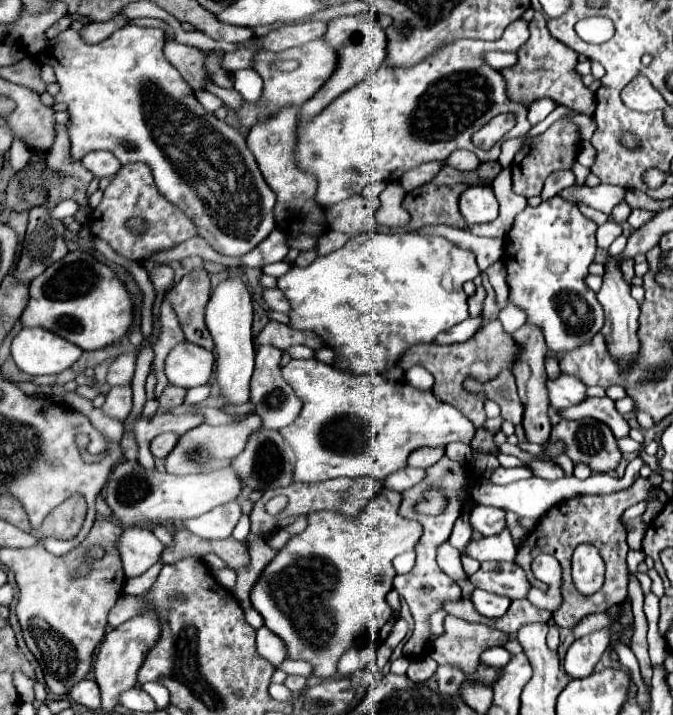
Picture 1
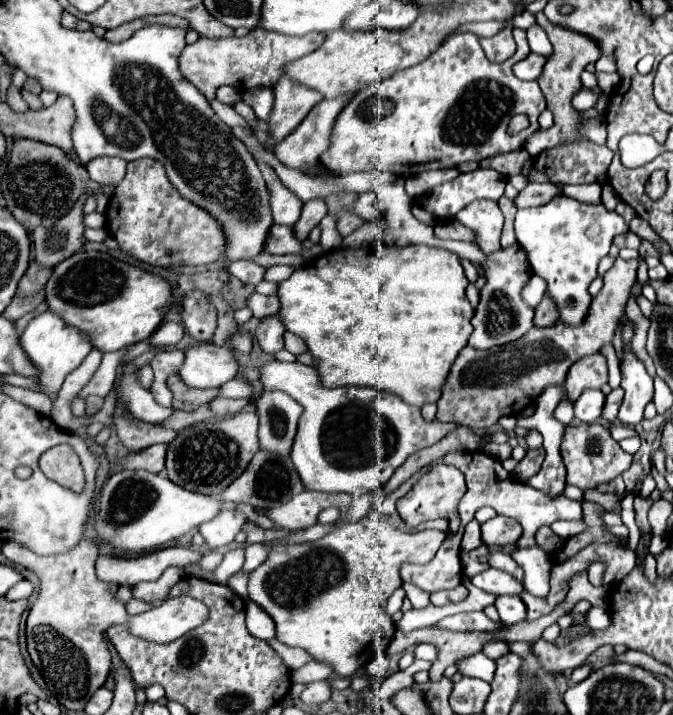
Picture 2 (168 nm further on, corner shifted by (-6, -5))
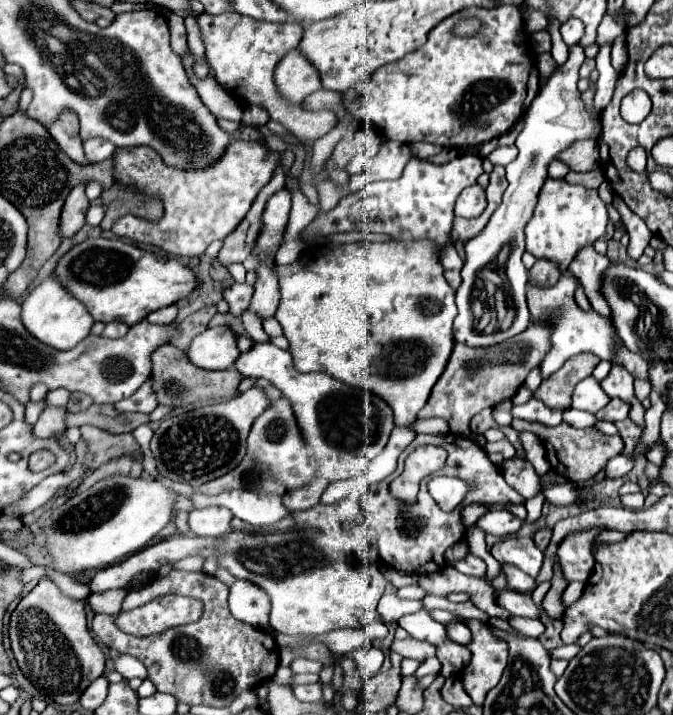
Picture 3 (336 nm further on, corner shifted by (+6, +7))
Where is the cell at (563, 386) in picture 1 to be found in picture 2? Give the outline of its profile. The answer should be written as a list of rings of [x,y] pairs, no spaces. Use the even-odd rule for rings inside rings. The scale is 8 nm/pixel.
[[[586,390],[574,404],[574,412],[576,418],[580,422],[596,422],[602,416],[602,408],[604,408],[604,392],[602,390]]]

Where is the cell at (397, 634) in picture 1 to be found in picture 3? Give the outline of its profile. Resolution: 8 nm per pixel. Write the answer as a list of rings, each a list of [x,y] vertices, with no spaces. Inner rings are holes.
[[[512,616],[512,618],[508,618],[508,624],[514,628],[514,630],[518,630],[518,632],[522,632],[522,634],[526,634],[526,636],[540,636],[542,632],[544,632],[544,624],[538,620],[538,618],[520,618],[520,616]]]

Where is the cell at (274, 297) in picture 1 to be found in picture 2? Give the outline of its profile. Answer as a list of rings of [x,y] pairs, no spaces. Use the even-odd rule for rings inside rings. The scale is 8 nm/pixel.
[[[254,292],[254,294],[250,294],[246,306],[252,310],[254,318],[264,318],[264,316],[276,314],[280,310],[280,300],[278,300],[278,296],[262,296],[262,294]]]

